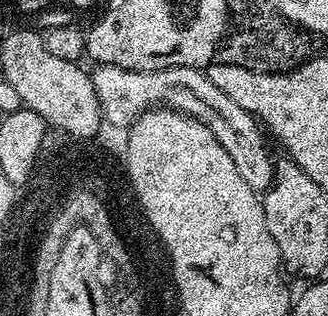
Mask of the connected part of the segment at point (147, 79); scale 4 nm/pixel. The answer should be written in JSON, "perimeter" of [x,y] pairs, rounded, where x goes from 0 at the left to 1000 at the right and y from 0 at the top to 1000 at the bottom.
{"perimeter":[[[302,206],[274,228],[284,256],[284,282],[302,310],[302,342],[314,348],[317,380],[329,392],[341,383],[393,383],[393,370],[421,370],[442,354],[479,339],[479,313],[494,323],[527,320],[527,301],[540,288],[558,294],[558,351],[567,364],[607,358],[607,380],[619,389],[637,383],[634,408],[649,434],[674,446],[674,472],[710,497],[710,522],[723,522],[723,547],[747,560],[747,576],[774,604],[802,611],[826,589],[832,563],[832,500],[814,481],[814,453],[802,443],[808,415],[765,364],[723,320],[707,320],[637,256],[628,222],[601,212],[518,212],[488,225],[396,225],[345,206]]]}

